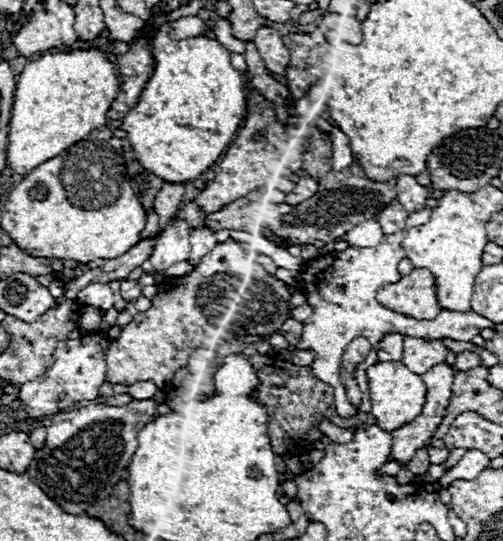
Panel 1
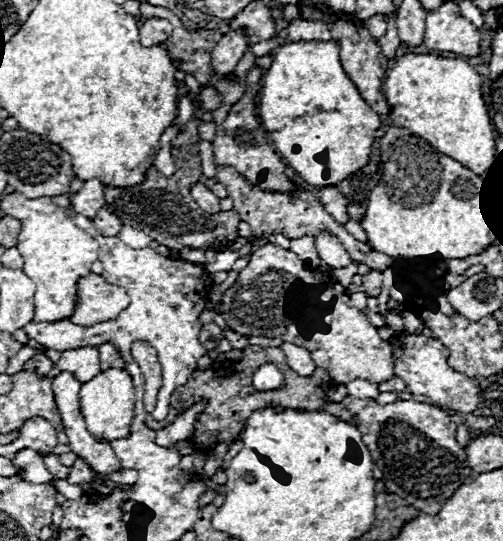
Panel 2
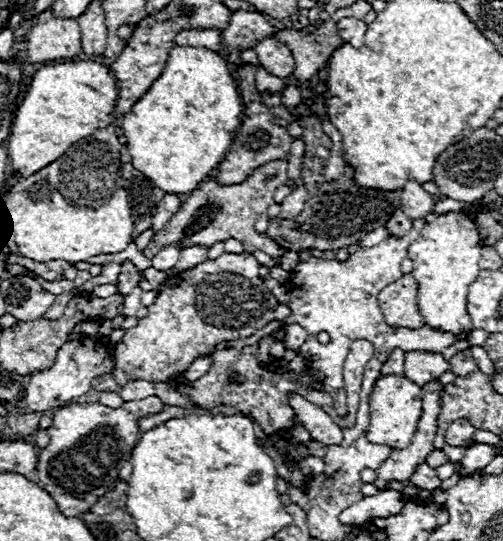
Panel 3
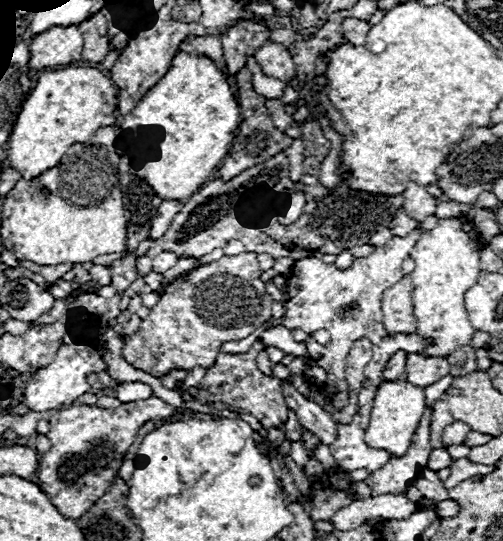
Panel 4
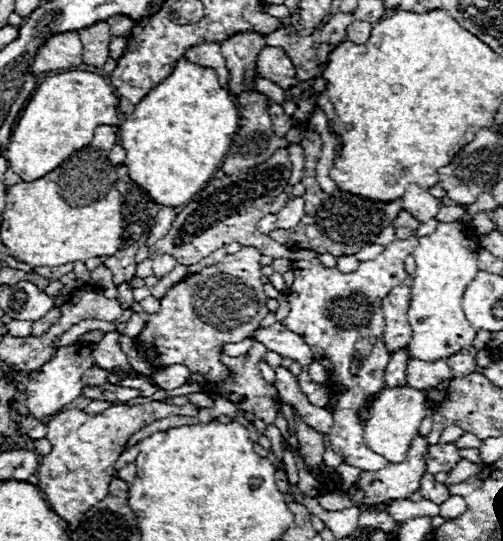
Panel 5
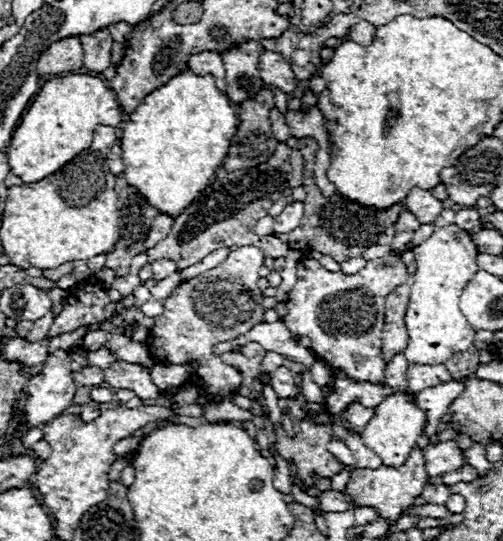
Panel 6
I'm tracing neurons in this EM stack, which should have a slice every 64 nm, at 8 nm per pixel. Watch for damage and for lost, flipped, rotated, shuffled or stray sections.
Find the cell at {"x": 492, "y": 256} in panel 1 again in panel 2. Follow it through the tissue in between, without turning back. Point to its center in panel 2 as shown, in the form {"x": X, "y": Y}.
{"x": 11, "y": 259}

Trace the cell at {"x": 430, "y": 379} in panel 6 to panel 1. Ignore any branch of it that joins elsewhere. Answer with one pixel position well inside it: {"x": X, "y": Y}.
{"x": 419, "y": 356}

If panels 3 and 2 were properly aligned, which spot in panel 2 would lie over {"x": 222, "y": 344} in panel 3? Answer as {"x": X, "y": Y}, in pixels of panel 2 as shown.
{"x": 280, "y": 344}

